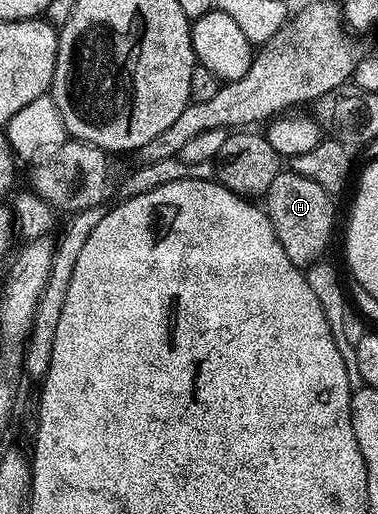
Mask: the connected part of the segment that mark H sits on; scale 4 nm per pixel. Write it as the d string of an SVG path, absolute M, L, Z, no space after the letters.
M292 170L278 172L275 182L265 191L263 211L275 230L275 238L279 238L279 246L283 246L296 268L308 269L324 257L321 255L329 248L333 223L337 220L333 204L334 197L325 192L319 182L311 182L311 178L303 178L303 174Z

